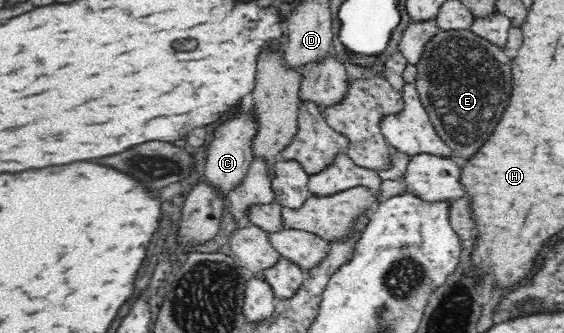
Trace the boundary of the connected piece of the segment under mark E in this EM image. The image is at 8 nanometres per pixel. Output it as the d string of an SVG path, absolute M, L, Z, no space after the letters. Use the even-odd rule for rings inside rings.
M439 29L416 68L414 85L435 130L452 150L453 157L467 161L484 147L508 107L513 85L512 54L471 30Z

